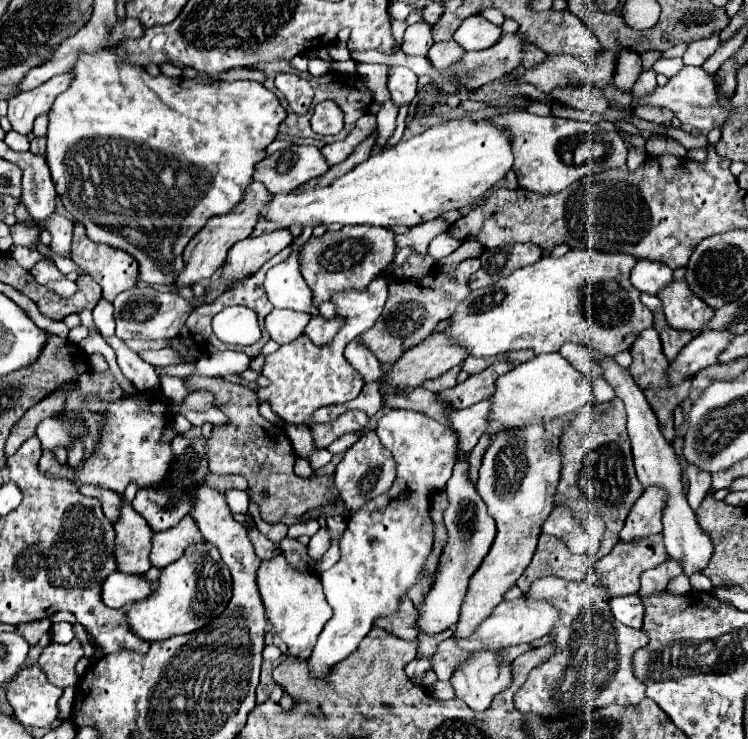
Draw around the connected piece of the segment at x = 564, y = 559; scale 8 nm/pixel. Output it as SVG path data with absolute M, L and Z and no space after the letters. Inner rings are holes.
M542 533L538 539L536 553L530 565L526 567L526 571L516 581L516 585L522 589L522 593L526 593L536 579L548 577L548 575L568 579L568 581L582 581L588 577L596 561L582 561L580 557L584 555L572 555L556 537Z

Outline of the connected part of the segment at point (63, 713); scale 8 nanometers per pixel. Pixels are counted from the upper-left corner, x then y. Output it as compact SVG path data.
M67 687L58 702L58 719L68 720L72 717L74 709L74 697L76 697L76 687Z

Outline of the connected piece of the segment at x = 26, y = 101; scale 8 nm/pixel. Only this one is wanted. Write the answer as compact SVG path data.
M62 73L62 75L48 79L46 83L42 83L40 87L32 89L32 91L26 91L26 93L20 93L20 95L8 99L8 119L10 119L12 129L22 135L32 133L36 117L40 117L52 109L54 99L62 91L68 89L70 81L72 81L72 75Z

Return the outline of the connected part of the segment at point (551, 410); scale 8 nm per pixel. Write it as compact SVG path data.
M560 353L534 355L534 359L516 365L512 371L498 377L496 391L492 393L488 435L494 439L496 433L506 429L544 425L560 415L574 413L578 407L590 403L592 399L590 379L576 371Z

